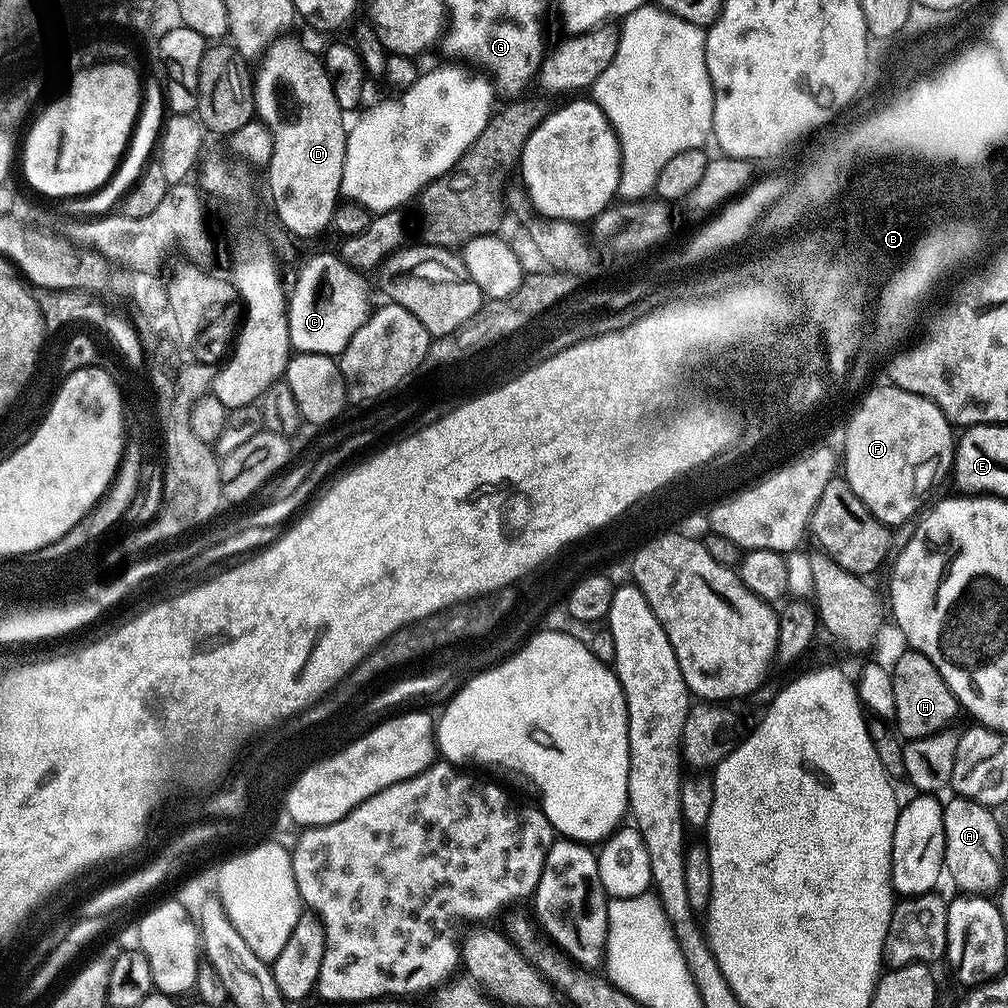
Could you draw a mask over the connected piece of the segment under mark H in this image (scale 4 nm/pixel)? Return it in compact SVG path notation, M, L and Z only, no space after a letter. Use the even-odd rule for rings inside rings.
M904 650L896 660L896 665L891 665L892 681L894 682L894 725L904 735L905 741L921 740L935 732L945 731L948 724L958 713L958 705L950 686L938 674L938 666L930 662L920 652Z

